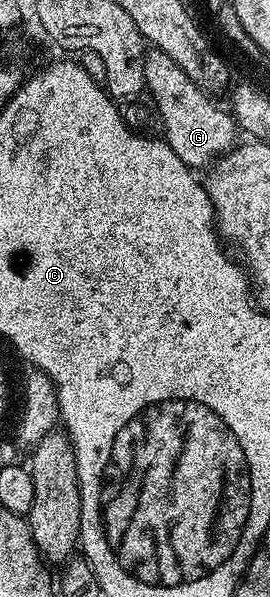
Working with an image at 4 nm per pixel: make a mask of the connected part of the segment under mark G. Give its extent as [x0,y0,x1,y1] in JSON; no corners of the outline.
[144,48,238,170]

